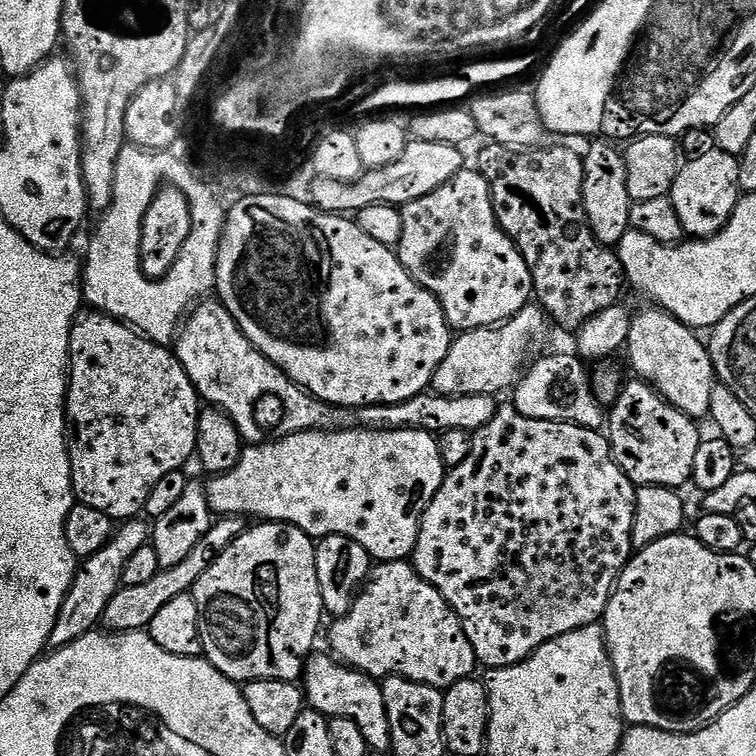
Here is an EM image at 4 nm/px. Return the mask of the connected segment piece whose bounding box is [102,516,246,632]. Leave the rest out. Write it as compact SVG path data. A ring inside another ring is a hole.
M220 516L206 535L200 539L198 546L194 546L194 550L190 550L188 557L182 562L178 562L178 566L161 568L160 572L154 574L154 578L150 578L150 582L146 582L143 586L120 587L114 594L114 598L110 598L110 602L106 606L102 621L103 627L109 632L145 631L149 622L154 618L154 614L158 614L158 610L162 610L162 606L166 606L166 602L171 602L173 598L178 598L178 594L191 592L194 585L198 582L198 578L202 578L202 574L206 574L206 570L210 570L213 562L245 530L245 517Z

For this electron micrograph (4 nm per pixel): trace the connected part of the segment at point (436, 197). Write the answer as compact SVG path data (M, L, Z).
M463 170L458 172L445 185L434 190L433 193L426 194L425 197L418 198L416 201L410 201L410 203L403 205L402 238L398 245L398 255L402 266L414 278L414 282L418 282L423 288L430 290L430 294L434 294L438 298L438 302L446 314L448 325L457 333L469 332L470 330L478 330L480 328L495 328L497 324L503 324L511 316L517 316L530 303L534 296L530 270L526 266L522 254L516 249L516 243L500 229L500 223L494 214L490 186L479 170L472 170L472 172L470 170Z

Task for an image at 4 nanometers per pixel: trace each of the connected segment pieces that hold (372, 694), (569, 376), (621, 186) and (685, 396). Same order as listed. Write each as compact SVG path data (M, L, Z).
M313 654L308 657L304 665L302 687L307 707L314 712L320 712L326 717L345 716L350 718L362 730L369 749L373 753L391 753L392 735L390 722L386 718L386 702L382 698L380 684L373 677L359 672L357 668L350 668L340 663L335 656Z
M571 355L544 356L536 365L533 363L515 385L511 393L511 403L518 410L518 414L526 418L603 429L606 424L605 405L600 404L594 394L592 377L585 361L579 355Z
M600 138L583 153L584 157L584 181L582 182L582 198L584 199L584 213L588 219L588 225L592 227L594 238L599 244L605 246L619 246L622 238L630 231L630 210L634 201L626 190L626 162L624 153L615 143Z
M647 306L632 316L628 331L626 353L637 377L649 384L670 406L682 410L694 421L700 422L708 416L710 394L718 386L716 371L707 343L699 340L693 329L674 318L665 308Z

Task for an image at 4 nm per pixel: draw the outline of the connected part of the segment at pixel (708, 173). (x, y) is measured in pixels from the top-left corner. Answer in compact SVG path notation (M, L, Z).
M709 146L705 152L697 154L693 160L685 159L674 178L671 198L678 219L682 221L685 237L703 238L718 234L730 222L736 203L742 195L739 186L740 160L726 154L726 150Z

